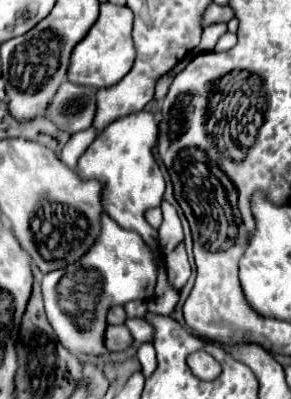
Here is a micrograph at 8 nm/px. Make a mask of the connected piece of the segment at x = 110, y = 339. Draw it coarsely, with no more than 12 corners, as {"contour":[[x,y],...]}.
{"contour":[[109,326],[105,346],[123,352],[133,344],[127,326]]}

